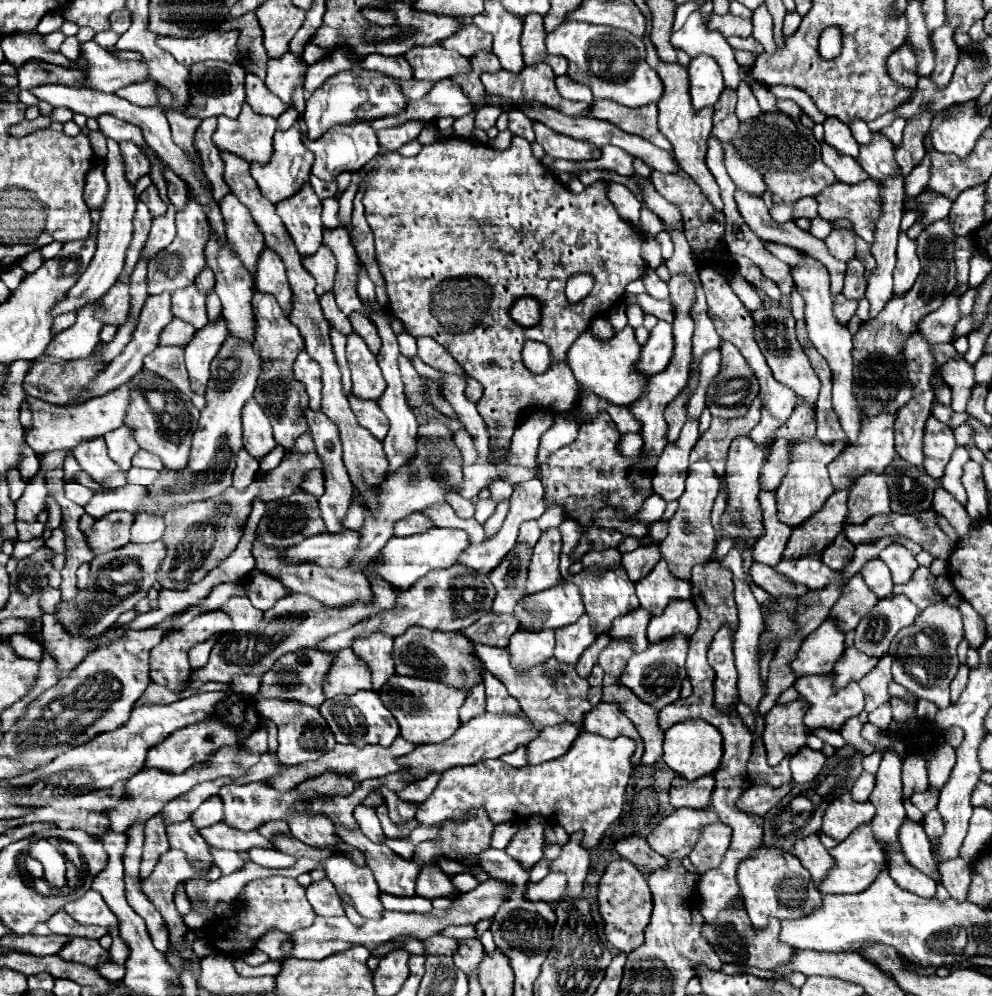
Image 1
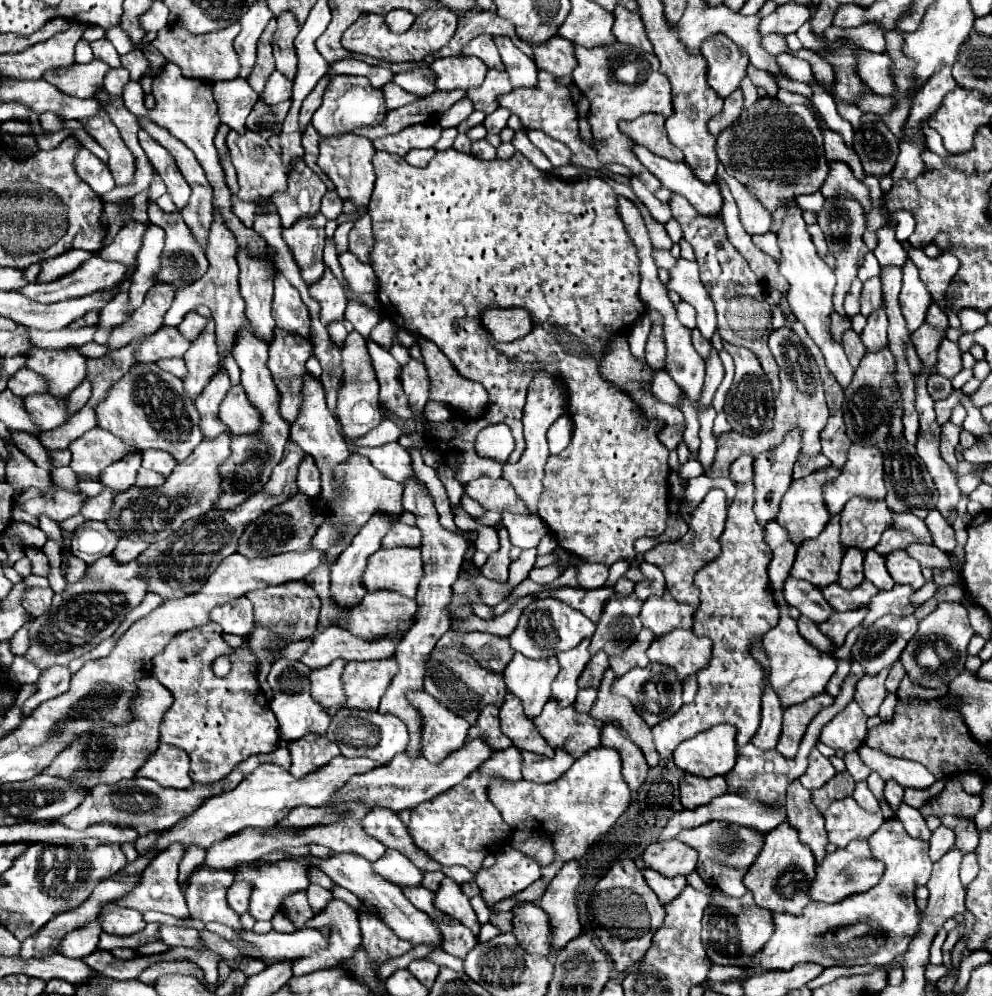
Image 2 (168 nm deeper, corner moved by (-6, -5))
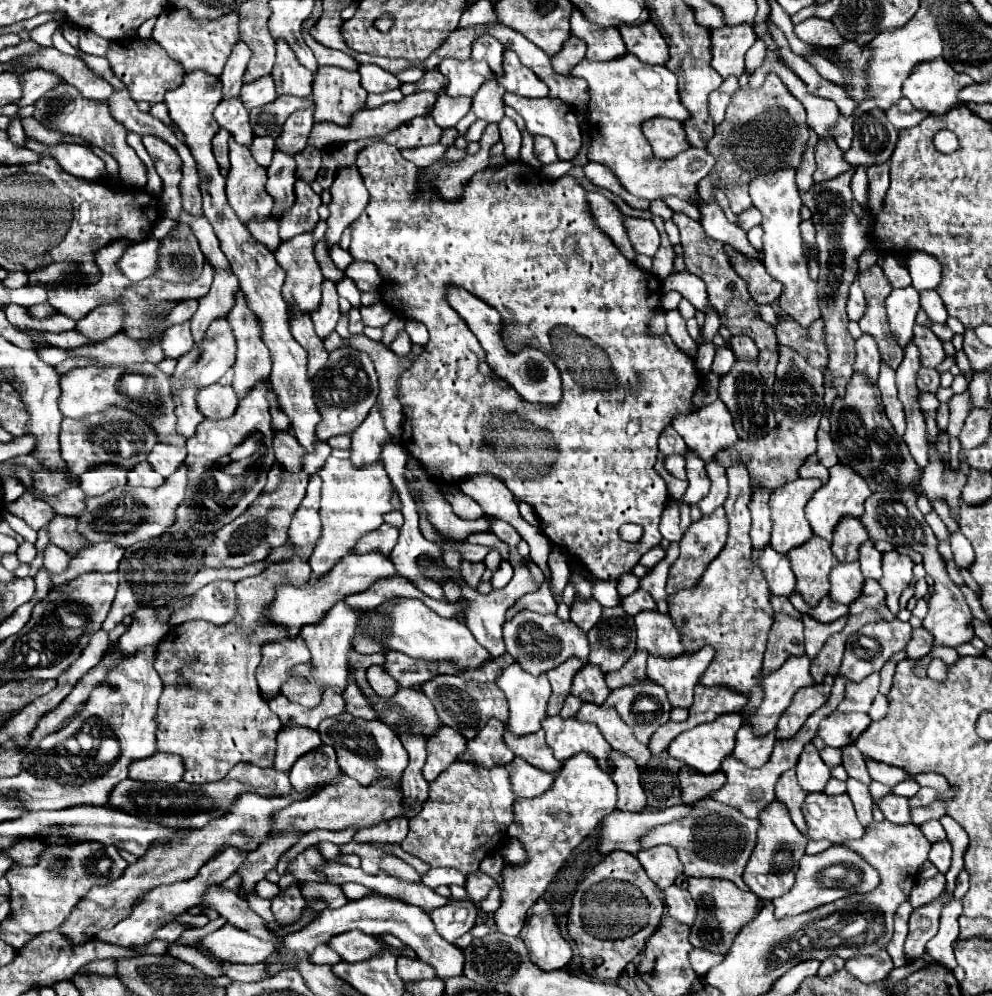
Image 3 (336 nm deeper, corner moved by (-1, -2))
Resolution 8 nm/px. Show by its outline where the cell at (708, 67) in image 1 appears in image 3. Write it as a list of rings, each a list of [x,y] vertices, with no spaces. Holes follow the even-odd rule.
[[[735,25],[735,27],[721,27],[713,29],[711,33],[713,41],[713,61],[711,65],[717,69],[717,73],[727,79],[729,75],[741,77],[743,75],[743,57],[747,49],[757,41],[753,25]]]

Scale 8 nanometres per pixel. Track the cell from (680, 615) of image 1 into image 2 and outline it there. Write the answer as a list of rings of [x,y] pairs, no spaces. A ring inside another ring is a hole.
[[[676,628],[654,638],[648,648],[648,658],[652,662],[676,668],[678,678],[684,680],[708,664],[710,640],[704,636],[696,636],[690,628]]]

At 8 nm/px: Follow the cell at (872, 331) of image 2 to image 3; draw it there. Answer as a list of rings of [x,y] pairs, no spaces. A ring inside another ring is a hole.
[[[863,335],[861,339],[857,339],[857,357],[853,369],[865,375],[867,383],[875,385],[879,377],[879,367],[881,367],[881,357],[879,357],[877,343],[869,335]]]

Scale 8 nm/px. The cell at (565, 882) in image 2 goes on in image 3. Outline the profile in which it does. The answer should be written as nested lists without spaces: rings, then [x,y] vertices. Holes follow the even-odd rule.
[[[539,899],[527,915],[519,937],[527,945],[529,959],[543,971],[565,969],[573,957],[571,945],[561,937],[559,925],[549,911],[545,899]]]

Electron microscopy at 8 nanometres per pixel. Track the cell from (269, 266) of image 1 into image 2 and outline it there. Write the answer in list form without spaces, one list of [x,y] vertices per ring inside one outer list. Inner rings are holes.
[[[282,272],[274,278],[274,306],[272,314],[276,318],[276,326],[286,332],[298,332],[300,336],[308,338],[310,332],[310,318],[300,294],[292,284],[282,276]]]

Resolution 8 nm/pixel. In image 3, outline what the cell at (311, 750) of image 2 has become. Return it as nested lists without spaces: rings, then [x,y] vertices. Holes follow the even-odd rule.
[[[321,745],[315,751],[309,751],[293,769],[289,771],[289,779],[293,789],[305,791],[309,787],[323,787],[333,783],[341,771],[337,769],[335,751],[329,745]]]

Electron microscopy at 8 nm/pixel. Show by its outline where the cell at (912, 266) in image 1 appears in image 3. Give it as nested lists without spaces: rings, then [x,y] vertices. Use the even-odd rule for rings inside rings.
[[[913,287],[893,289],[891,295],[885,299],[887,321],[889,321],[889,327],[891,327],[895,341],[901,347],[907,347],[911,343],[915,315],[917,315],[919,307],[921,307],[919,293]]]

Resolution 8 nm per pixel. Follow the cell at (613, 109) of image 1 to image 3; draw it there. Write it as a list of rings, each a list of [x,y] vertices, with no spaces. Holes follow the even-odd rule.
[[[663,117],[649,119],[643,125],[643,133],[649,145],[653,147],[653,153],[659,159],[671,159],[691,147],[687,141],[683,123],[673,121],[673,119],[663,119]]]

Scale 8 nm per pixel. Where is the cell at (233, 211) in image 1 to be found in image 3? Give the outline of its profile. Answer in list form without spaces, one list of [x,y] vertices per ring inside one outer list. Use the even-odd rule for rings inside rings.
[[[237,293],[237,303],[229,313],[229,325],[237,341],[237,357],[233,365],[235,377],[231,387],[235,389],[237,399],[243,399],[259,381],[269,377],[271,357],[269,349],[261,341],[261,331],[257,329],[257,317],[249,313],[241,293]]]

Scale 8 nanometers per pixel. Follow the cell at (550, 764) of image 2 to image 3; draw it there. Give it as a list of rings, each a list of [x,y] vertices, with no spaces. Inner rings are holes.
[[[515,757],[509,765],[505,765],[505,769],[509,771],[511,789],[515,793],[515,799],[539,797],[555,781],[555,775],[541,773],[541,769],[533,769],[533,765],[529,765],[527,761],[521,761],[519,757]]]

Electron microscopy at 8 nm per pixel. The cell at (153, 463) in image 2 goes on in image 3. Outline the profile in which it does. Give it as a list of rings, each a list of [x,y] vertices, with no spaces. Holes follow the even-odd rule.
[[[157,443],[157,449],[153,449],[153,453],[149,453],[147,461],[157,473],[161,473],[163,477],[169,477],[185,461],[185,455],[187,455],[185,447],[173,447],[173,445]]]

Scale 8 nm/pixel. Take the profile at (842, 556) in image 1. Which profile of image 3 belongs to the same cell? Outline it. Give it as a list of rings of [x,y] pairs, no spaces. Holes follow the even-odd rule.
[[[857,561],[845,563],[845,565],[837,563],[831,569],[829,581],[831,581],[829,597],[837,603],[843,603],[843,605],[851,605],[861,595],[861,589],[863,589],[863,583],[865,583]]]

